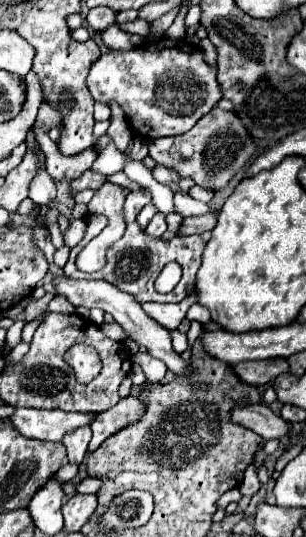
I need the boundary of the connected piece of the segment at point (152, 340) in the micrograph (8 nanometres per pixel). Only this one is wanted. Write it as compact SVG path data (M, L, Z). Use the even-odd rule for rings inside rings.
M65 275L55 279L55 285L57 285L57 291L59 295L65 295L73 307L87 307L87 309L93 309L93 307L99 307L107 313L111 313L115 317L115 321L123 327L123 331L133 339L137 341L139 345L143 345L147 349L147 353L151 357L157 357L161 359L169 371L173 371L175 375L183 375L183 373L189 373L189 363L183 361L171 347L171 337L169 337L169 331L165 327L161 327L157 321L153 321L143 309L141 305L129 295L129 293L123 293L119 291L115 285L107 283L107 281L73 281L73 279L67 279Z

